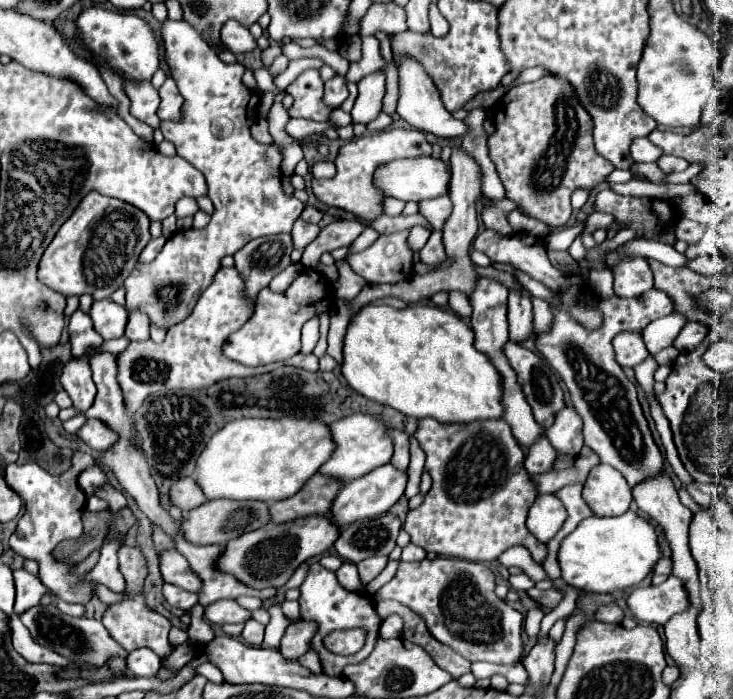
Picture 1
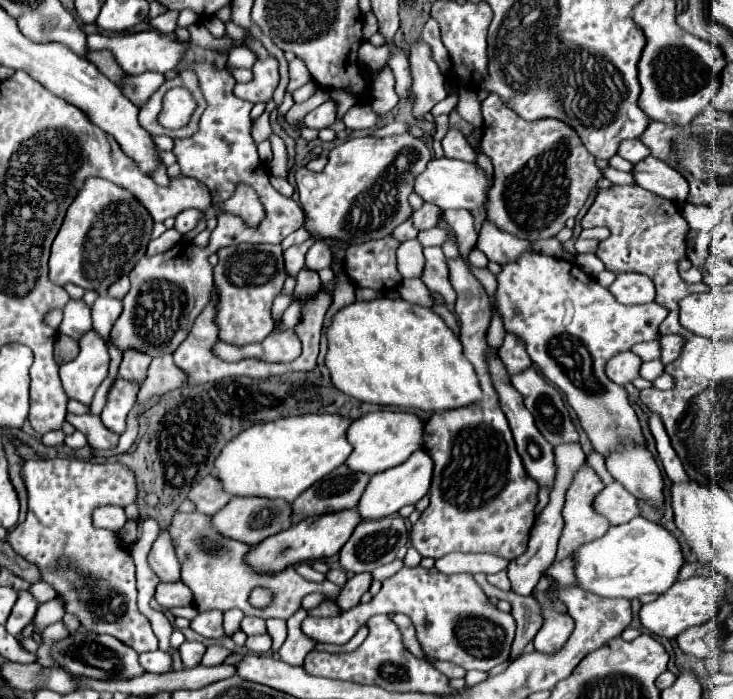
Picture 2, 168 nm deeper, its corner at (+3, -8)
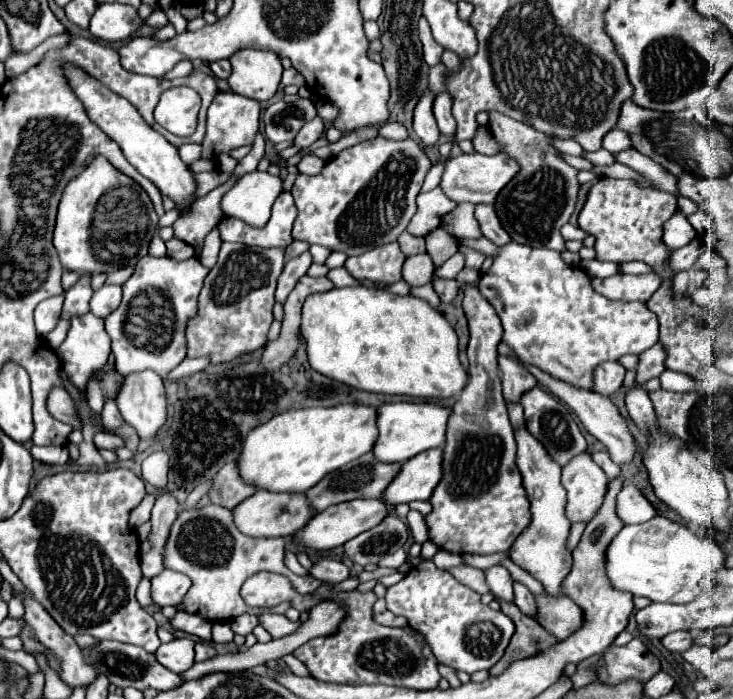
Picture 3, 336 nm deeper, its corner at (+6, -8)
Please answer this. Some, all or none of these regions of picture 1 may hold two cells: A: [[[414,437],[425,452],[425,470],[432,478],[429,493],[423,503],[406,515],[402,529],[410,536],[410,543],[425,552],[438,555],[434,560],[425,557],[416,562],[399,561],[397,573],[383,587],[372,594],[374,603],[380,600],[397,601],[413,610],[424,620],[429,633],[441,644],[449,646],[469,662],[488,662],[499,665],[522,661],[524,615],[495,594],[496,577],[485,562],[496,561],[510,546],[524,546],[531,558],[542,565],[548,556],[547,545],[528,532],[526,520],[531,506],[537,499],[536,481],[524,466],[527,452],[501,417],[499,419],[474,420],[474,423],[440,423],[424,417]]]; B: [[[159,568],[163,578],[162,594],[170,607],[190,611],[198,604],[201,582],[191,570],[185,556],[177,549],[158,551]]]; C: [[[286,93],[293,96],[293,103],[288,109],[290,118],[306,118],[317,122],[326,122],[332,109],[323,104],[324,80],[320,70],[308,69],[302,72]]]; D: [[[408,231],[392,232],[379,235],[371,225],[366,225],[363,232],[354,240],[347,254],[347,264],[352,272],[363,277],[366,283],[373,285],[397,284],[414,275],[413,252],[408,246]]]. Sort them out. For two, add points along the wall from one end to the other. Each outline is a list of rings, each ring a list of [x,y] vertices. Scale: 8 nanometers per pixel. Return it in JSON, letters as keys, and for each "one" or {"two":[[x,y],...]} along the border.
{"A":{"two":[[438,556],[459,557],[484,563]]},"B":{"two":[[164,582],[173,583],[188,591],[197,593]]},"C":"one","D":{"two":[[380,235],[365,249],[352,253],[347,257]]}}

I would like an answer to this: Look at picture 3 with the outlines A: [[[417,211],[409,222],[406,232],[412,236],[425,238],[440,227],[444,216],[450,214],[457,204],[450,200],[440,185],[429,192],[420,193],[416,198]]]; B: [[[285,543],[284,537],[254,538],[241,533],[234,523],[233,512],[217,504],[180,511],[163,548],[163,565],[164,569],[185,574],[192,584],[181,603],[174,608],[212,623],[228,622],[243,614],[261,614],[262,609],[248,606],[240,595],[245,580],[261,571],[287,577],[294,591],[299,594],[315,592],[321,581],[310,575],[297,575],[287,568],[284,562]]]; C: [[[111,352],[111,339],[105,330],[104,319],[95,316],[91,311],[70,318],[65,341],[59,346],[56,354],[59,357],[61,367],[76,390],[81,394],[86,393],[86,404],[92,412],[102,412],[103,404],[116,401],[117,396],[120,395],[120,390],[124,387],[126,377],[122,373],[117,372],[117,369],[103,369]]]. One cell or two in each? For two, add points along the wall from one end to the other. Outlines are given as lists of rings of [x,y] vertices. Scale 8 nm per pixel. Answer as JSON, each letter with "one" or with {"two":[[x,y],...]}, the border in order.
{"A":"one","B":"one","C":{"two":[[102,368],[88,380],[85,385],[86,392]]}}

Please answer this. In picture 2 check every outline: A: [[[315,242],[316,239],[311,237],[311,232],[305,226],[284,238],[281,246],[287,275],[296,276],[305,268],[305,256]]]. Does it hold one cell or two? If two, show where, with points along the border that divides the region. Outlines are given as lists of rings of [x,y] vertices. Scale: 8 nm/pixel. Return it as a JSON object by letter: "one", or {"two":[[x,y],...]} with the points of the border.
{"A":{"two":[[310,237],[299,244],[290,245],[283,250]]}}

